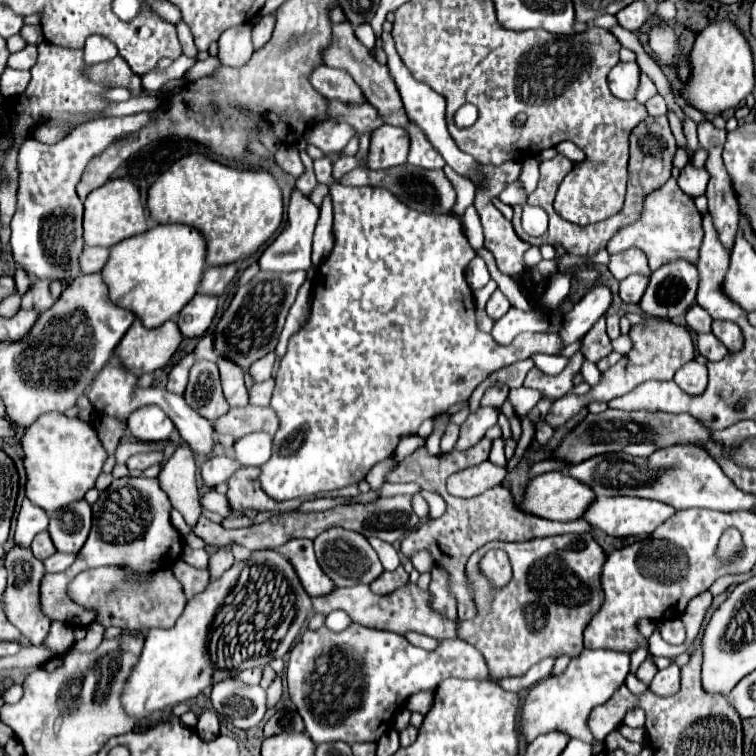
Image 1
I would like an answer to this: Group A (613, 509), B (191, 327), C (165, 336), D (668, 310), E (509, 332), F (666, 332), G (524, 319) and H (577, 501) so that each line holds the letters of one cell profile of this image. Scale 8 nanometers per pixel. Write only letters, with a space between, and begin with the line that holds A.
A
B
C
D
E G
F
H

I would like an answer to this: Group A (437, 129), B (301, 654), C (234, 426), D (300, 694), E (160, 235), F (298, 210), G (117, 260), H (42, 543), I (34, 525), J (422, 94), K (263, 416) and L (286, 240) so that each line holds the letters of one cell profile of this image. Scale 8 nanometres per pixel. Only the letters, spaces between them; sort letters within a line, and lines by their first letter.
A J
B D
C K
E G
F L
H
I

